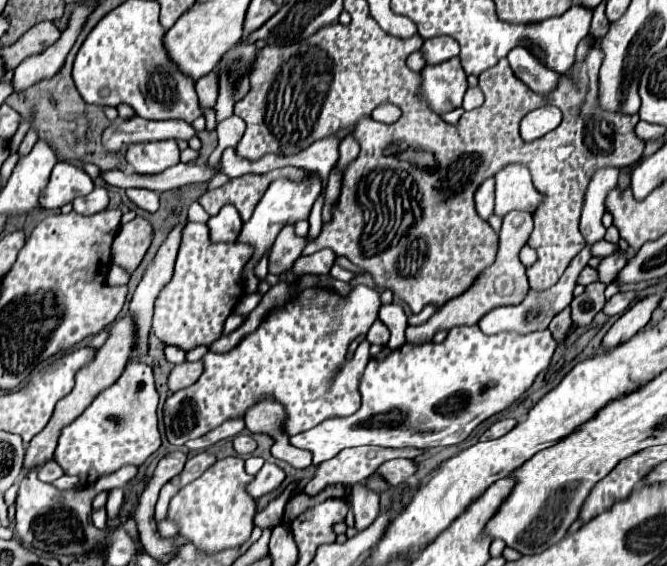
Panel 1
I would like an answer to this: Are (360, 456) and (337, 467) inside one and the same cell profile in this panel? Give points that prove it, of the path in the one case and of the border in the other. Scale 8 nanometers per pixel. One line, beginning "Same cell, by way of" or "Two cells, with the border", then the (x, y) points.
Same cell, by way of (348, 463)

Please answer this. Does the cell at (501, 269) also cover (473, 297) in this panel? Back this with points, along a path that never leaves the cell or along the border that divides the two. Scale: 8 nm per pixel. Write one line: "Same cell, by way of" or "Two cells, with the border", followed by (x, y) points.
Same cell, by way of (489, 281)

